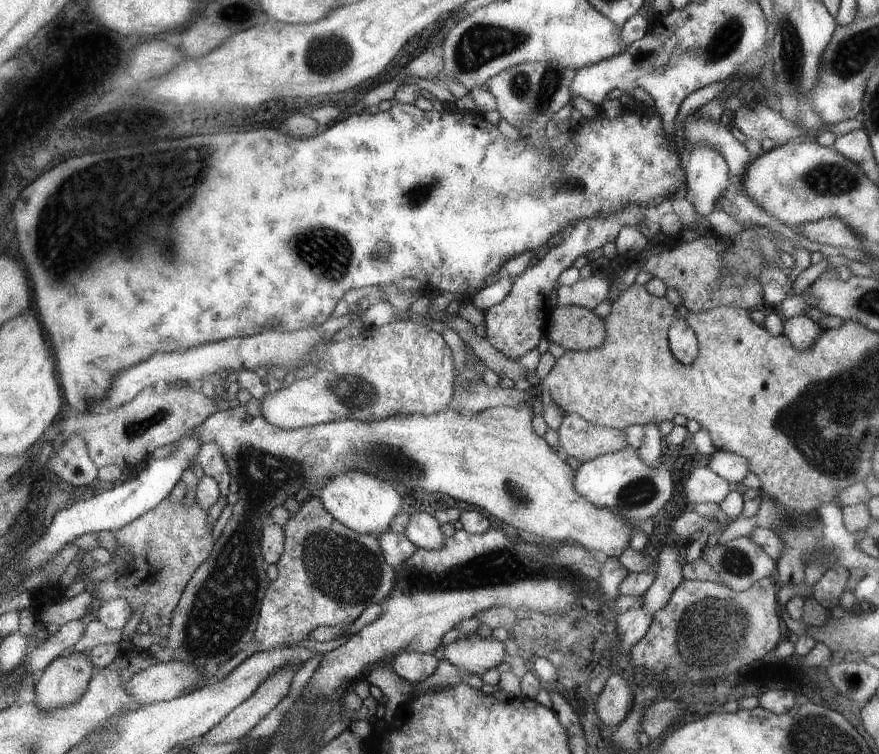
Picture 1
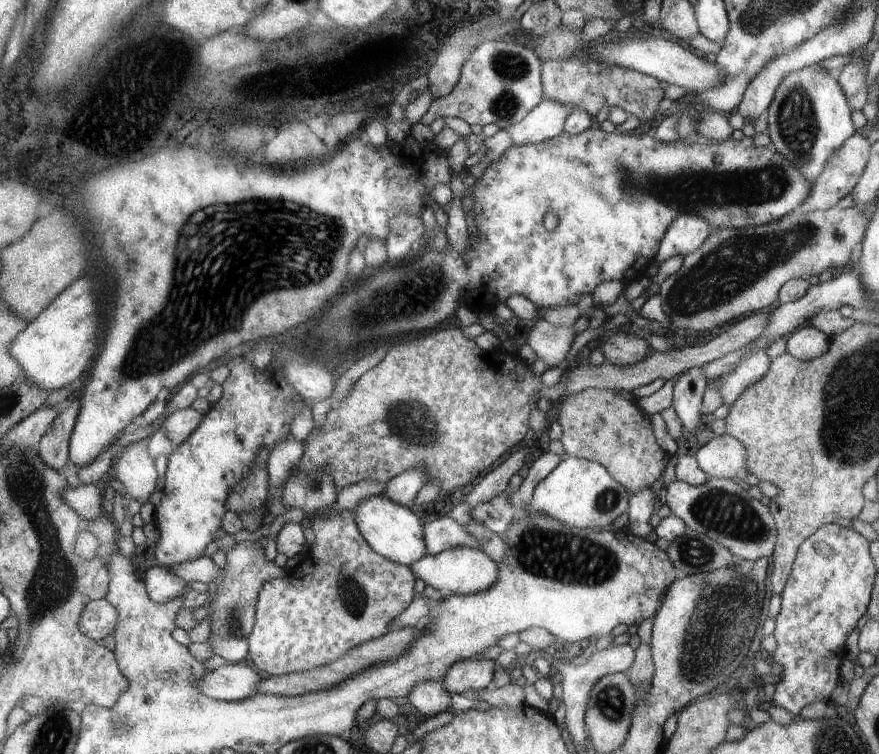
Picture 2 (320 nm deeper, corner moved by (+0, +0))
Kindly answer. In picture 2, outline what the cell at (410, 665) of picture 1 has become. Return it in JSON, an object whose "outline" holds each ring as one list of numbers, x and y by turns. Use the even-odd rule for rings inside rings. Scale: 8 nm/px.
{"outline":[[423,681,418,682,418,686,412,691,408,700,424,718,430,718,451,708,453,702,451,696,443,682]]}

